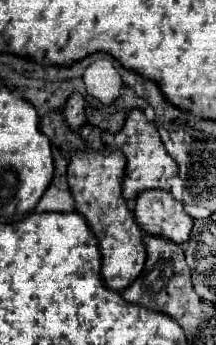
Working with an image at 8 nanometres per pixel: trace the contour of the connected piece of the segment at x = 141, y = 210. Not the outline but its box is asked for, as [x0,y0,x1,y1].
[135,190,193,244]

